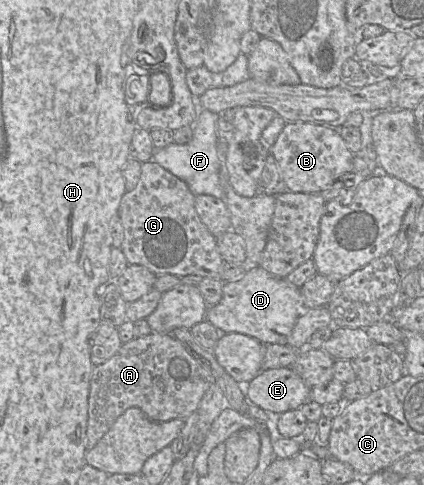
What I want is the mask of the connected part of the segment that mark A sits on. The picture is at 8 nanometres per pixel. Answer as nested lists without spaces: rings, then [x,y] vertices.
[[[151,332],[147,336],[133,338],[128,343],[122,344],[113,357],[93,368],[88,396],[87,451],[91,450],[116,419],[131,407],[138,407],[148,418],[156,422],[187,418],[198,408],[212,383],[214,379],[211,373],[172,334]]]

